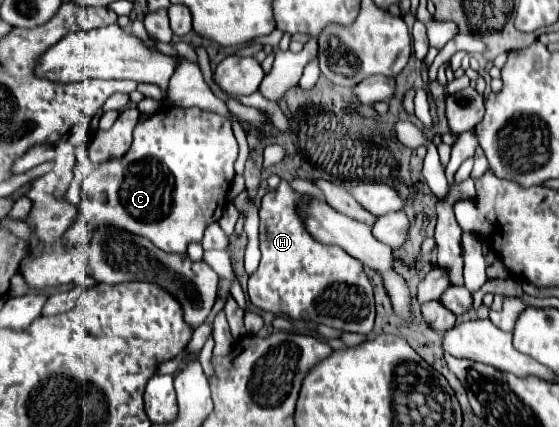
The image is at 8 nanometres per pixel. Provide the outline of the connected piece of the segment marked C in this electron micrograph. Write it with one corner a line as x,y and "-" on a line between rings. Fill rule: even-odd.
170,108
156,112
134,128
132,148
122,158
112,162
110,174
116,182
106,182
106,164
104,174
92,174
88,178
88,190
80,192
78,216
60,238
60,244
86,246
92,240
92,230
100,226
114,226
118,230
128,230
136,236
148,238
154,246
168,254
186,254
188,244
202,242
204,230
222,216
226,192
234,178
236,158
238,142
228,116
200,108

